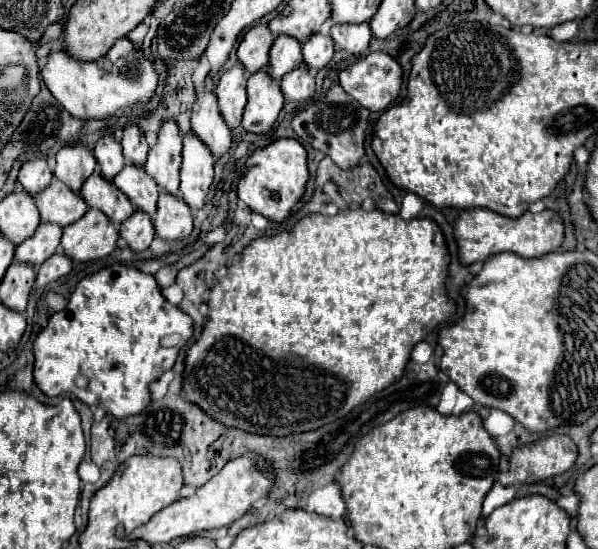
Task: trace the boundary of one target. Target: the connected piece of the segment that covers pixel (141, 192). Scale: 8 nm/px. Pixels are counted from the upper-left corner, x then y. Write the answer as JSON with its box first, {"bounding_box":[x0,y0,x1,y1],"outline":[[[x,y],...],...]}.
{"bounding_box":[114,166,158,218],"outline":[[[124,166],[122,174],[114,178],[116,188],[128,196],[132,206],[150,218],[156,214],[156,200],[158,200],[158,186],[152,178],[146,178],[146,170],[134,170],[134,166]]]}

